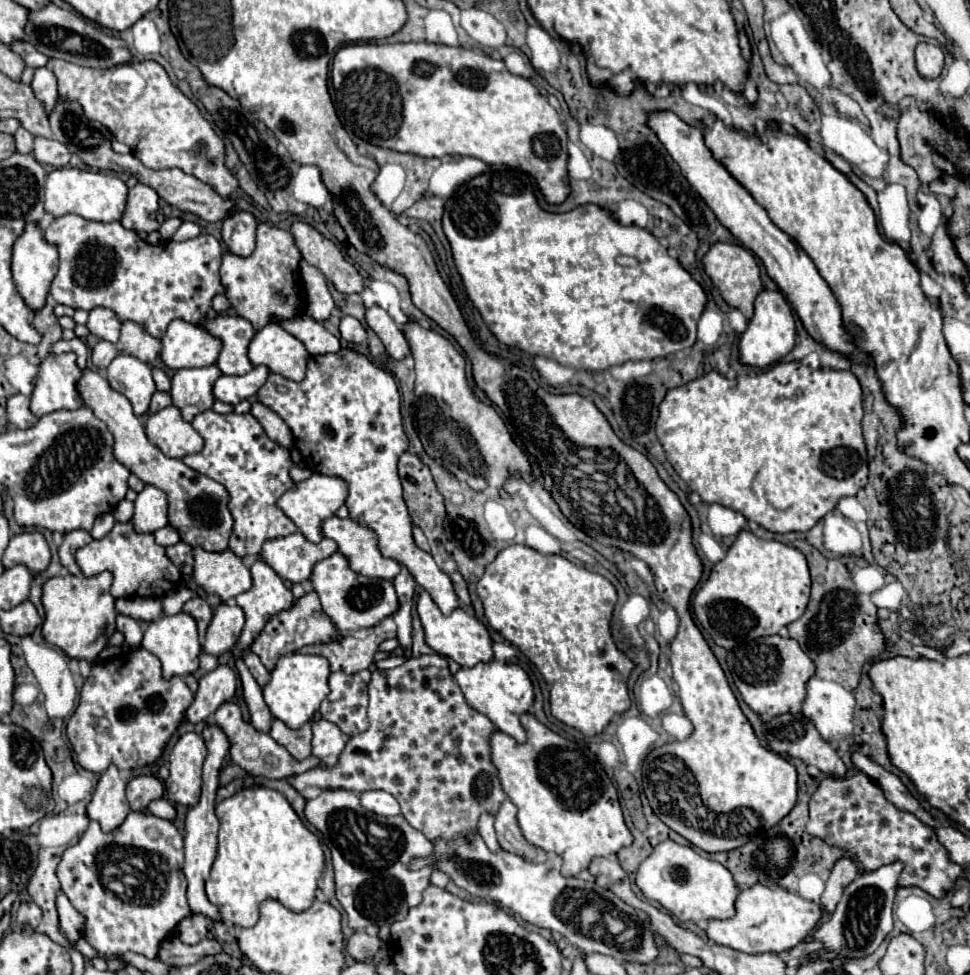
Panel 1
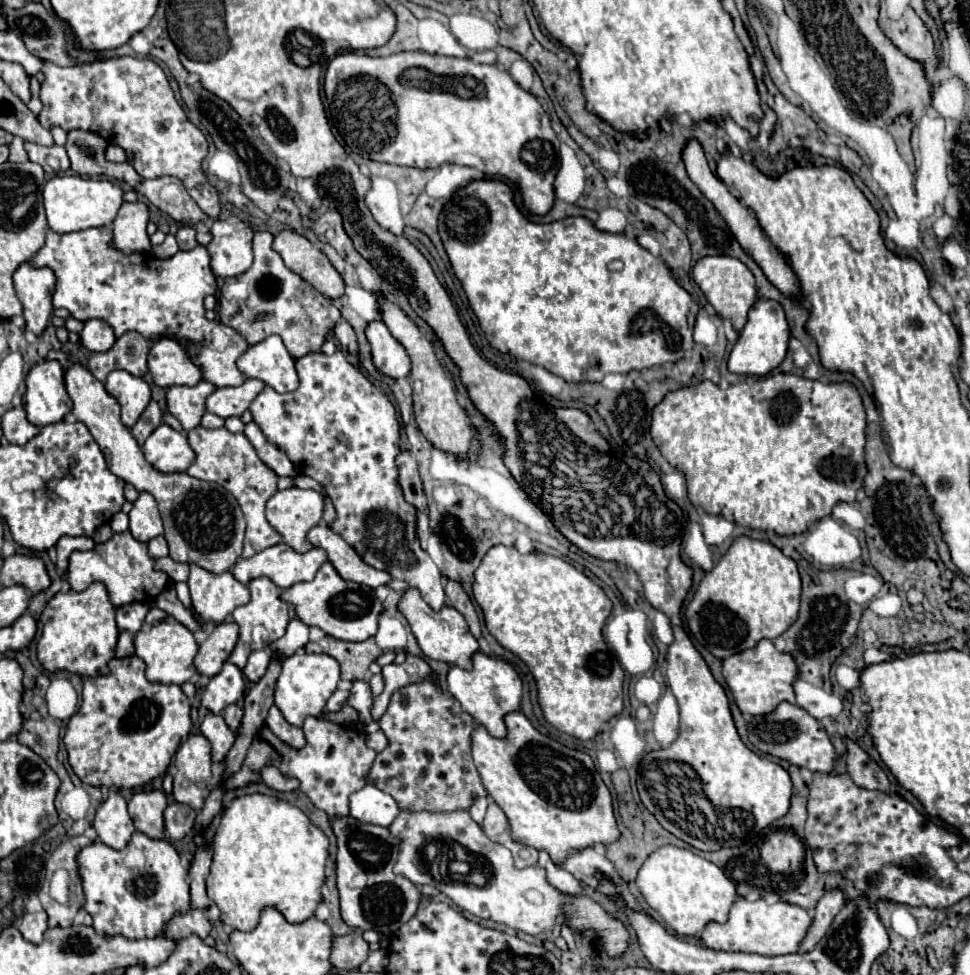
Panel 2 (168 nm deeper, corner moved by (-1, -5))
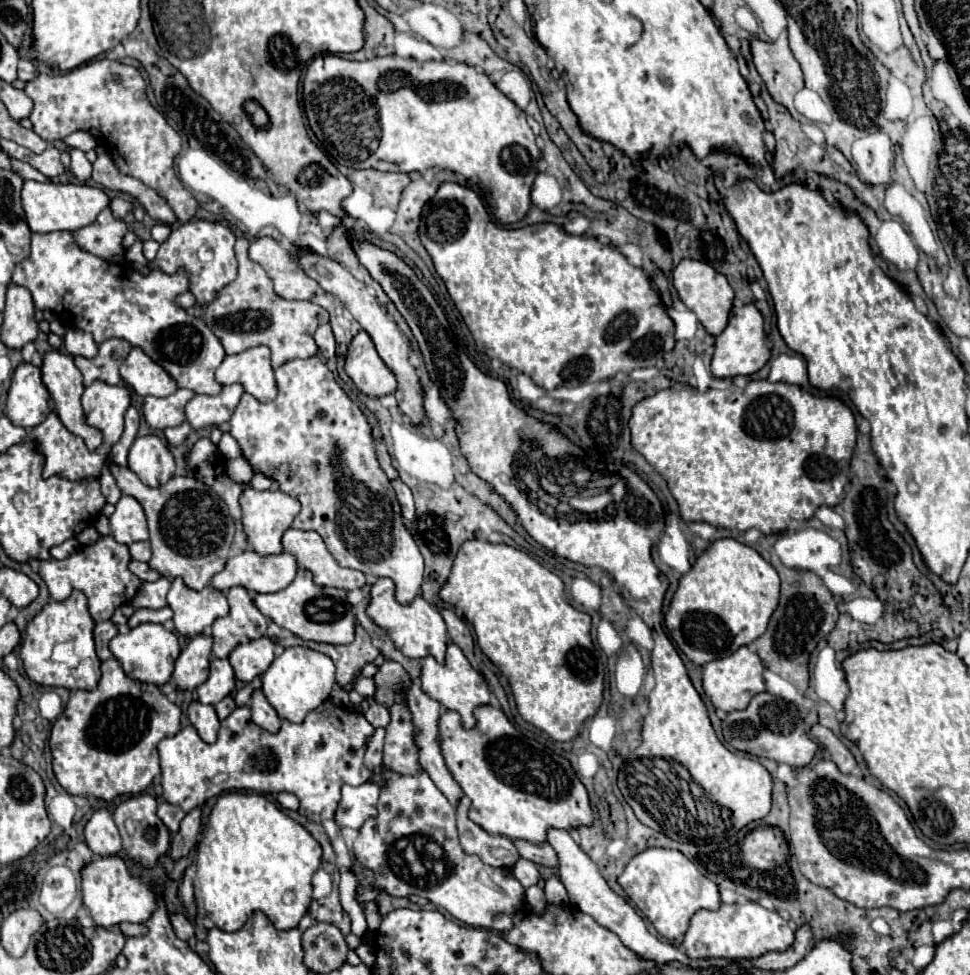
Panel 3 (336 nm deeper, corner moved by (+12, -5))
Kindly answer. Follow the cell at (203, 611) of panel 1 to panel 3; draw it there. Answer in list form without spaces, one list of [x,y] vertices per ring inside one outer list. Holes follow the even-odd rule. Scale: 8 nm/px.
[[[159,578],[155,582],[145,582],[137,590],[135,598],[131,600],[133,608],[163,608],[167,604],[167,592],[171,582],[167,578]]]

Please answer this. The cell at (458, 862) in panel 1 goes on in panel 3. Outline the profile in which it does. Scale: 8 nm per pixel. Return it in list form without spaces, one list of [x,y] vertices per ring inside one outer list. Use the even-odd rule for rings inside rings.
[[[377,728],[377,732],[367,742],[365,752],[365,766],[375,776],[381,772],[383,786],[379,794],[377,810],[379,814],[375,818],[369,818],[361,828],[353,842],[353,854],[359,860],[359,864],[375,874],[375,886],[387,892],[389,896],[423,896],[435,906],[447,910],[453,918],[471,924],[475,928],[487,928],[505,932],[513,928],[513,914],[525,904],[525,888],[519,884],[517,878],[507,878],[503,870],[495,866],[483,864],[477,856],[469,856],[461,850],[457,828],[455,828],[455,808],[447,802],[443,792],[431,782],[427,772],[419,772],[415,776],[401,776],[387,768],[383,768],[381,750],[383,750],[383,738],[385,728]]]

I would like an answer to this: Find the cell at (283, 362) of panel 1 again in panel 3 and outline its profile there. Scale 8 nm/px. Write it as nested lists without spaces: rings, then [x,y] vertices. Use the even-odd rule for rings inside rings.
[[[257,346],[233,356],[225,356],[215,372],[215,380],[221,386],[237,382],[259,402],[271,402],[277,396],[271,352],[267,346]]]

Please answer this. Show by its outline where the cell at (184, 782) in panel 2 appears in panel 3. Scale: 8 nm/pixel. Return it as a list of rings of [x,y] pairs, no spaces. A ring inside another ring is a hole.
[[[327,700],[311,710],[303,724],[283,720],[281,730],[271,734],[251,720],[247,706],[239,706],[221,722],[215,744],[205,744],[189,724],[177,736],[159,744],[163,798],[189,812],[227,790],[291,792],[299,798],[299,814],[307,820],[319,824],[335,816],[339,826],[359,830],[367,818],[377,814],[379,786],[369,780],[371,774],[363,764],[367,738],[375,734],[375,728],[361,712],[355,710],[353,714],[341,708]]]

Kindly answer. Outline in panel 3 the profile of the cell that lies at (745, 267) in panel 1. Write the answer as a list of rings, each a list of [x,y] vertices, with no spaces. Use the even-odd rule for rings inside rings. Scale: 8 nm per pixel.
[[[681,260],[673,270],[673,286],[675,286],[681,302],[697,316],[697,320],[703,324],[703,328],[711,336],[717,336],[725,330],[735,294],[723,274],[719,274],[711,266],[697,262],[697,260]]]

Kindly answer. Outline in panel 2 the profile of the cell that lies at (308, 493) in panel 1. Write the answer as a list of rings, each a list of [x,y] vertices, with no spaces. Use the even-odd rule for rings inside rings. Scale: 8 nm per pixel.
[[[296,486],[276,492],[266,504],[268,522],[276,528],[276,532],[282,536],[282,540],[288,546],[292,546],[296,552],[308,552],[308,550],[314,548],[308,542],[306,534],[308,534],[310,528],[314,528],[322,522],[322,514],[324,514],[324,494],[316,492],[316,490],[302,490],[302,488],[296,488]]]

